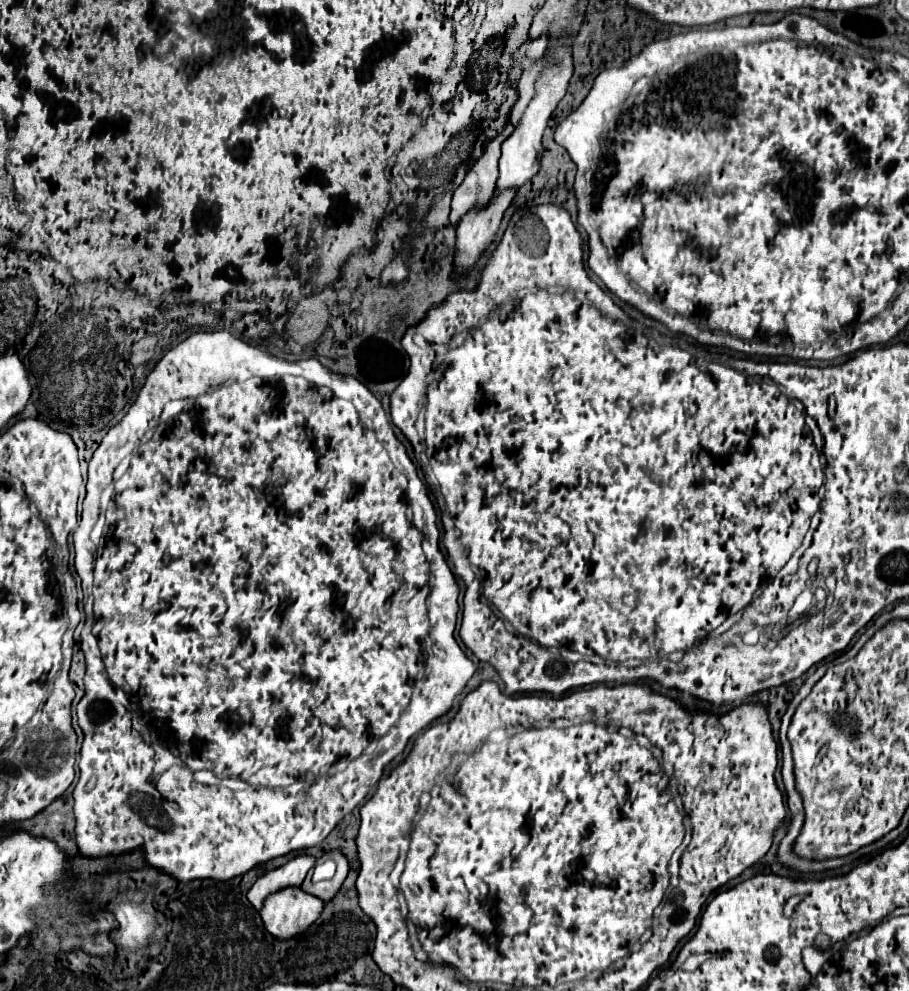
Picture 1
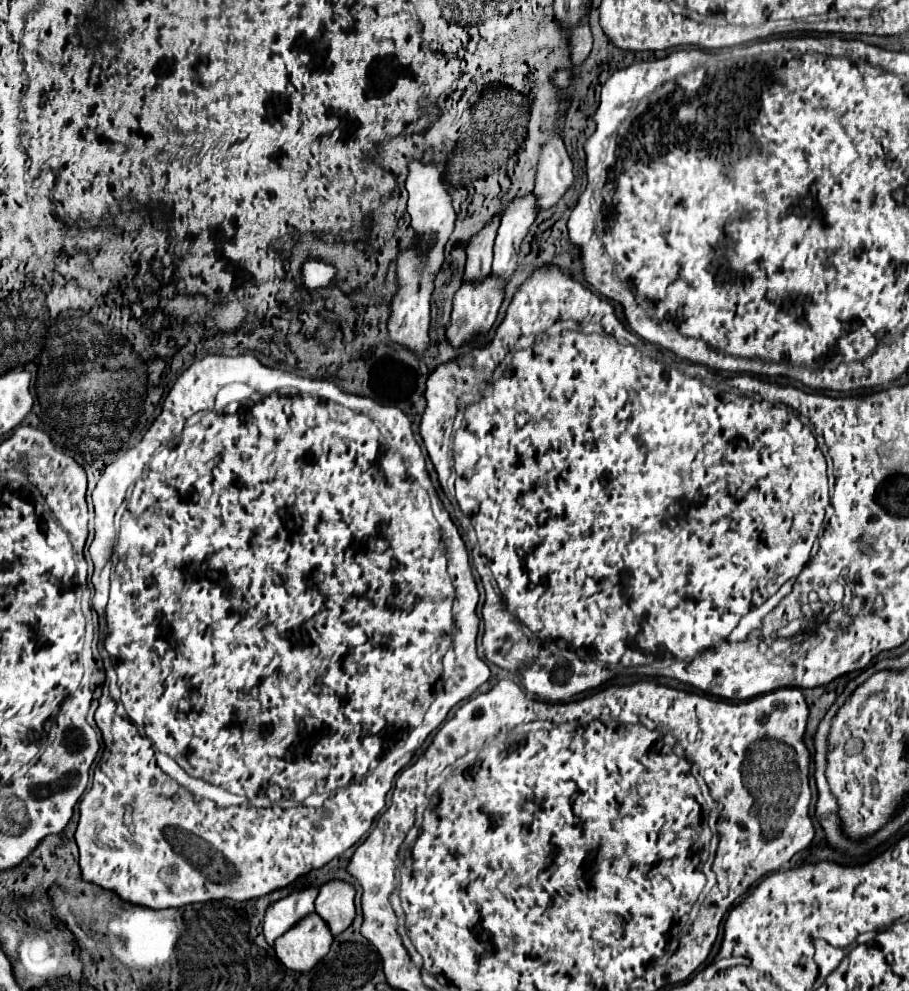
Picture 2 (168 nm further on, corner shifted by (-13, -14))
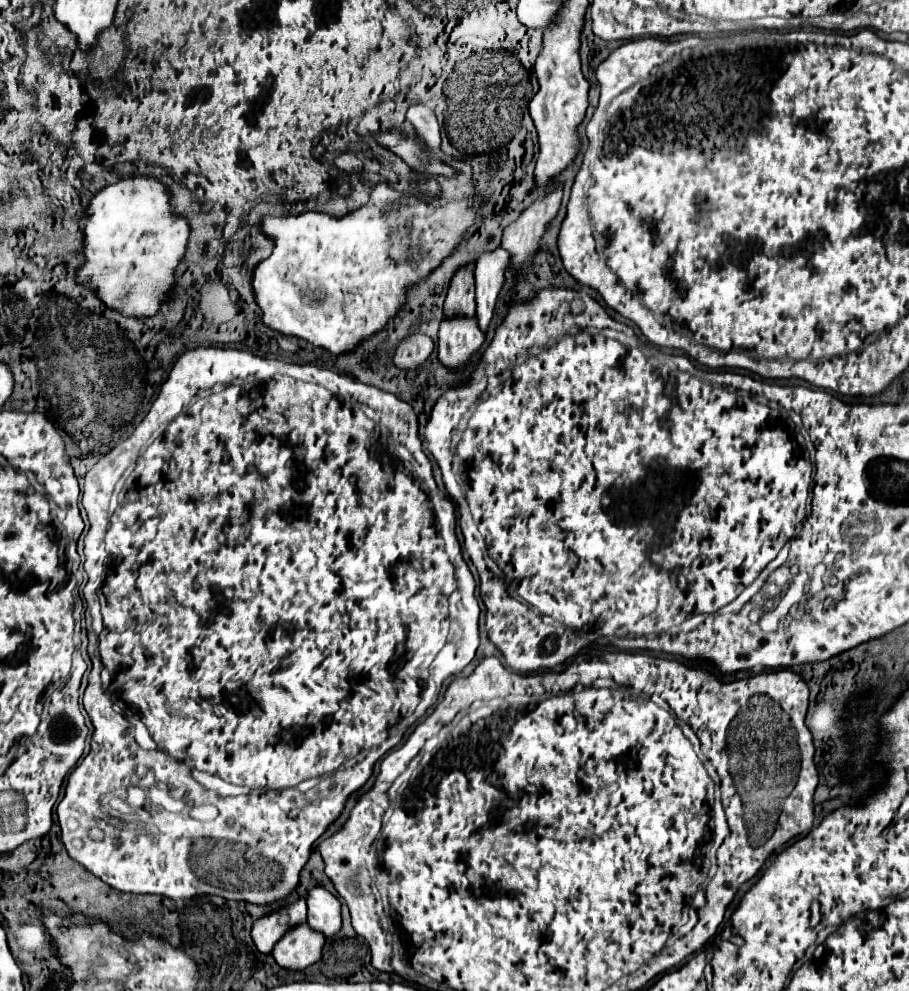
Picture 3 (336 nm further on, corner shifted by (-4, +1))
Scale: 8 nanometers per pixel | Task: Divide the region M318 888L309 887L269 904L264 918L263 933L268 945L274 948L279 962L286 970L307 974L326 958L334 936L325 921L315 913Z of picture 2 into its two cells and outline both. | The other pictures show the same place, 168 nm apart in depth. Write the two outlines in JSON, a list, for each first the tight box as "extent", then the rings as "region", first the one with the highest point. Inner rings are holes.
[{"extent":[263,887,318,948],"region":[[[309,887],[269,904],[264,918],[263,933],[268,945],[274,948],[278,937],[285,935],[307,915],[315,914],[318,888]]]},{"extent":[274,913,334,974],"region":[[[317,913],[307,915],[285,935],[278,937],[274,951],[286,970],[307,974],[326,958],[334,936]]]}]

